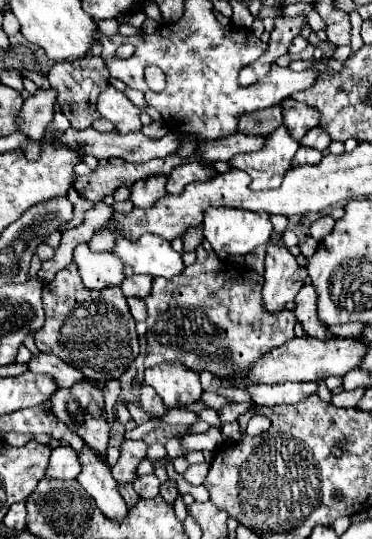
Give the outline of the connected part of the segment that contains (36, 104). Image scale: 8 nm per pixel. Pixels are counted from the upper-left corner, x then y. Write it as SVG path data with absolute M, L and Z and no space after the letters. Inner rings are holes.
M39 87L33 95L23 101L19 129L33 141L39 141L45 125L53 119L53 105L57 101L57 91L53 87Z

